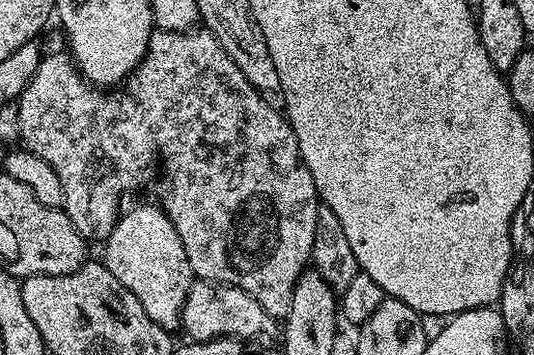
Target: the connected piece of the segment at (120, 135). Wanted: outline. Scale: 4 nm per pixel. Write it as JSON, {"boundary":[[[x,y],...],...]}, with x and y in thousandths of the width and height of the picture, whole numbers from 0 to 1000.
{"boundary":[[[369,73],[348,90],[315,90],[309,85],[287,87],[273,152],[266,175],[249,203],[240,211],[236,228],[240,245],[240,282],[208,282],[200,256],[174,242],[157,223],[142,172],[135,166],[125,144],[114,141],[99,158],[84,155],[77,166],[71,197],[56,220],[45,259],[34,273],[34,344],[37,346],[37,394],[43,414],[54,428],[71,434],[79,456],[94,456],[101,490],[109,490],[116,513],[116,546],[120,569],[118,597],[129,608],[129,625],[144,642],[146,659],[157,665],[165,682],[193,682],[202,673],[213,648],[219,620],[228,606],[225,561],[238,541],[262,530],[285,496],[292,473],[292,448],[307,470],[307,563],[303,583],[307,600],[326,625],[326,648],[333,648],[333,670],[341,670],[341,693],[348,693],[348,727],[356,738],[356,761],[367,789],[399,789],[410,800],[429,800],[440,811],[461,817],[498,873],[498,885],[530,896],[543,873],[543,839],[551,828],[551,806],[558,794],[564,766],[579,752],[584,727],[584,696],[588,693],[588,637],[596,614],[596,592],[601,572],[592,549],[588,501],[581,501],[581,479],[566,456],[558,423],[558,389],[551,366],[541,355],[537,335],[522,301],[511,299],[489,270],[487,259],[438,186],[431,152],[416,141],[416,130],[401,107],[401,96]]]}

